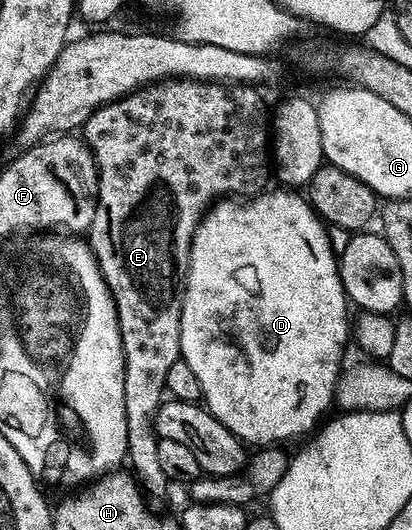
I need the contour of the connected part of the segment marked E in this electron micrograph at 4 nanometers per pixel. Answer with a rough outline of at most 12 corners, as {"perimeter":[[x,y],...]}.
{"perimeter":[[167,79],[80,133],[88,244],[122,329],[126,461],[180,360],[194,232],[272,181],[252,85]]}

